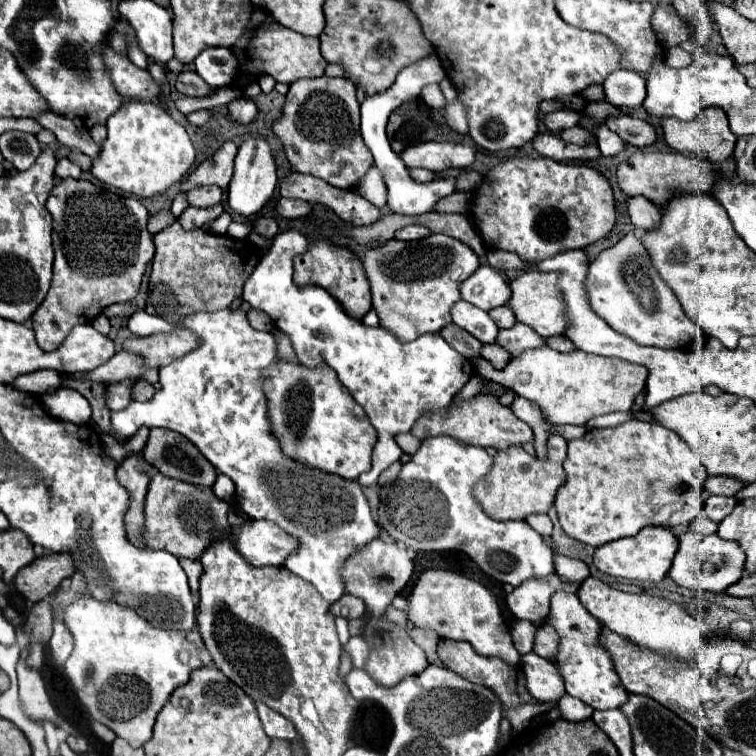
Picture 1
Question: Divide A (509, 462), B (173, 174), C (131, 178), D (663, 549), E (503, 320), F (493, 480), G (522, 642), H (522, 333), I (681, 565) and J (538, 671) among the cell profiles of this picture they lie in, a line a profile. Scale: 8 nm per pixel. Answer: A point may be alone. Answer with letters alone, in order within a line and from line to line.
A F
B C
D
E
G
H
I
J

